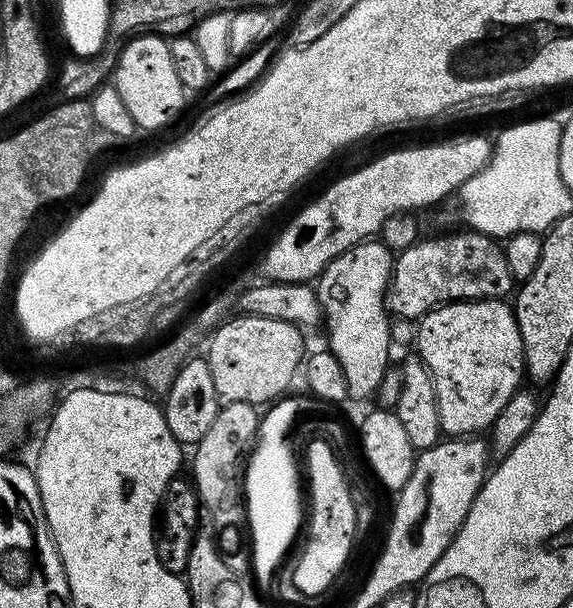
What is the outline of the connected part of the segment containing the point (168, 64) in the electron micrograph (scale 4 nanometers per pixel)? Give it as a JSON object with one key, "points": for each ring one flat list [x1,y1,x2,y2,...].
{"points":[[135,36,130,39,135,41,125,42,127,45,118,57,112,77,112,84,120,91,120,99,124,99,139,130,164,128,181,111,182,100,188,97,180,83,180,75,176,75,176,66,172,64,169,40,164,36,149,36]]}

